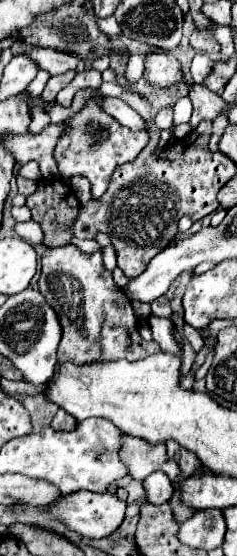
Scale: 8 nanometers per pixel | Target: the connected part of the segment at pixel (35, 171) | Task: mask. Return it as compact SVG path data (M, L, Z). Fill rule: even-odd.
M31 161L31 163L27 163L27 165L21 165L19 175L21 175L21 177L27 177L27 179L35 179L35 181L39 181L39 179L41 179L39 165L37 165L35 161Z

